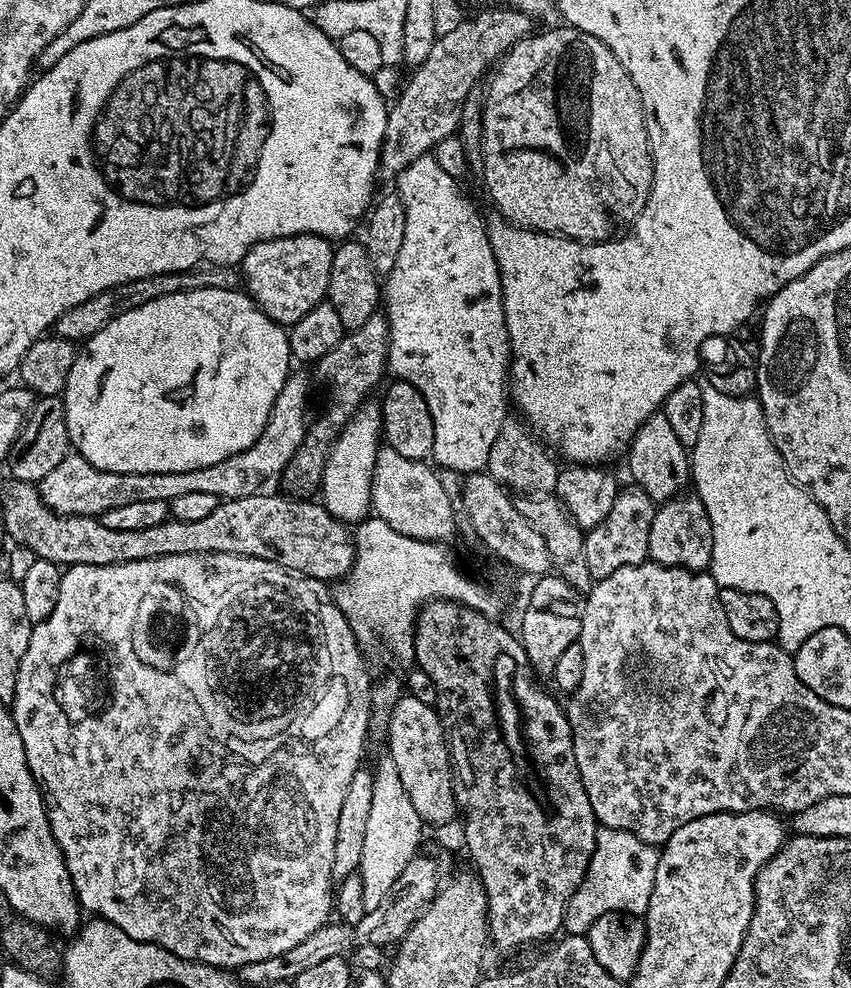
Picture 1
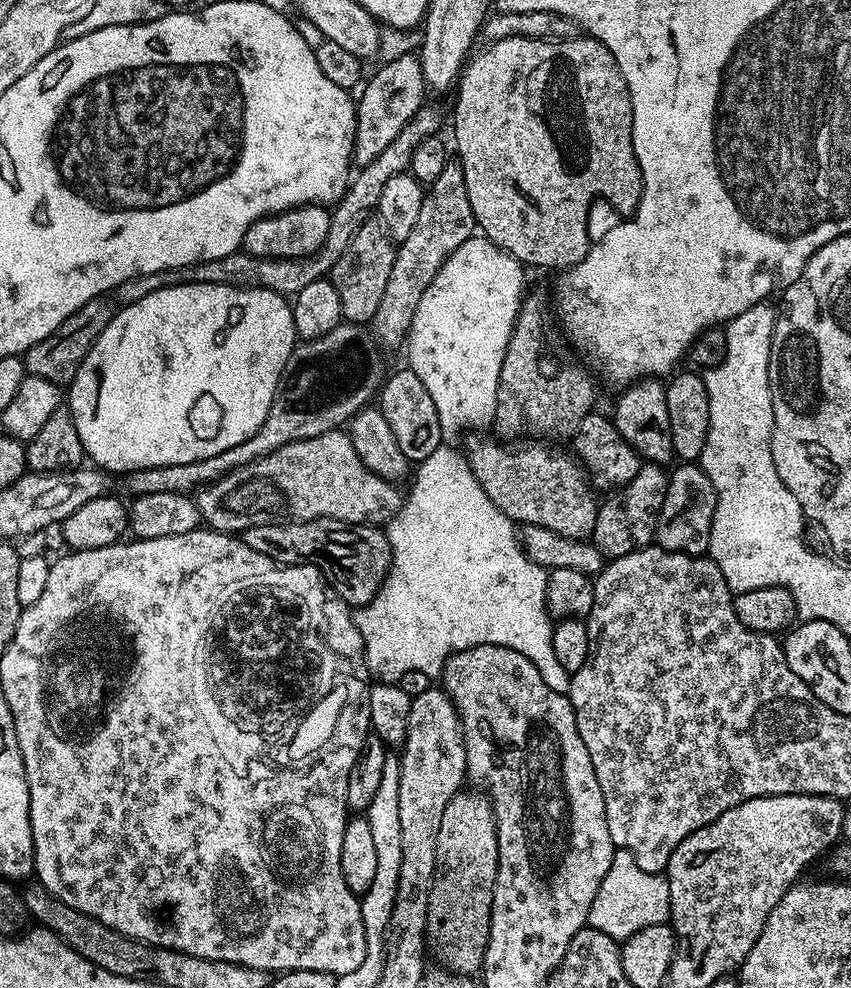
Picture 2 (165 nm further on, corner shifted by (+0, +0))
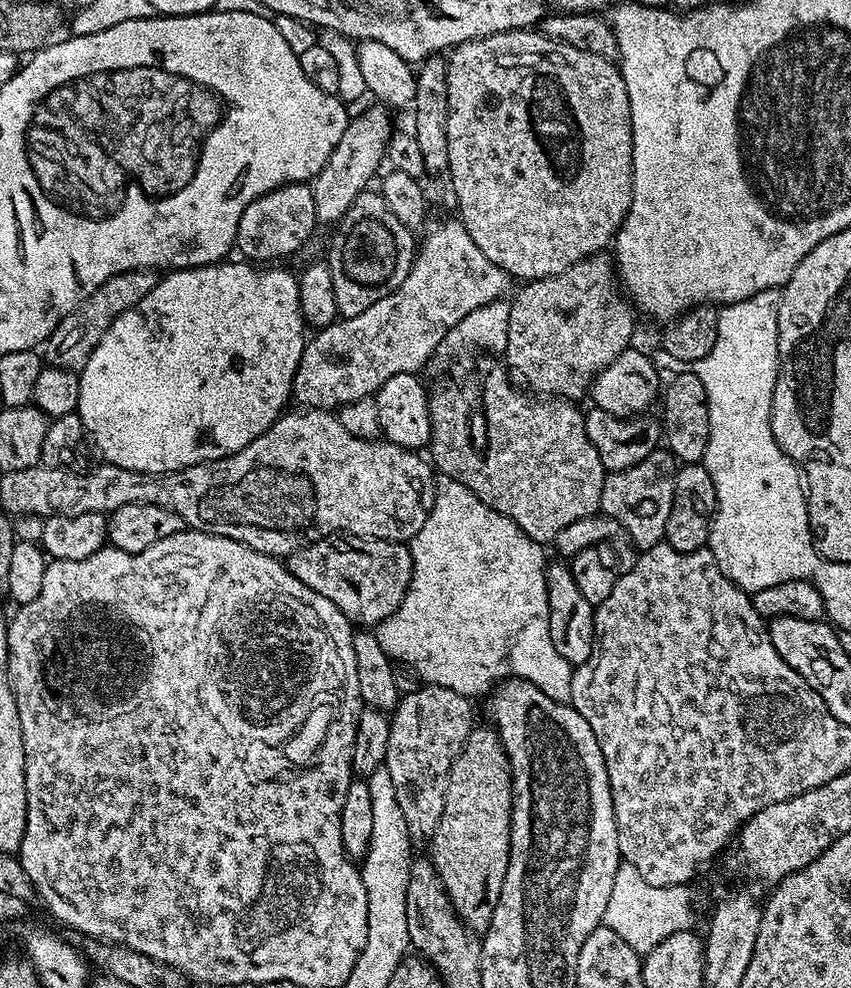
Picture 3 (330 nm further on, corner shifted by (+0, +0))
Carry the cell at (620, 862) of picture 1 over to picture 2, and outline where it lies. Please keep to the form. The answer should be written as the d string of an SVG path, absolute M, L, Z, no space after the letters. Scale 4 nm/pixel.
M616 850L612 854L610 868L606 870L606 878L602 878L598 894L594 894L586 924L589 928L602 930L602 934L611 936L618 942L638 929L665 923L669 919L668 902L667 879L663 875L642 870L634 854Z

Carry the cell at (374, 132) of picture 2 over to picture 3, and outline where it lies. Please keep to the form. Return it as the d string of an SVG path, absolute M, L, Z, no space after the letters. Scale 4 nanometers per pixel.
M384 106L376 107L380 108L368 108L361 116L353 115L349 119L344 132L341 132L338 138L334 154L330 154L326 166L322 166L319 174L312 177L310 187L314 196L314 206L321 213L339 213L345 206L352 204L354 198L358 198L361 192L371 185L368 183L371 182L372 175L381 171L380 163L385 163L388 140L392 137L394 125L388 117L389 109Z

